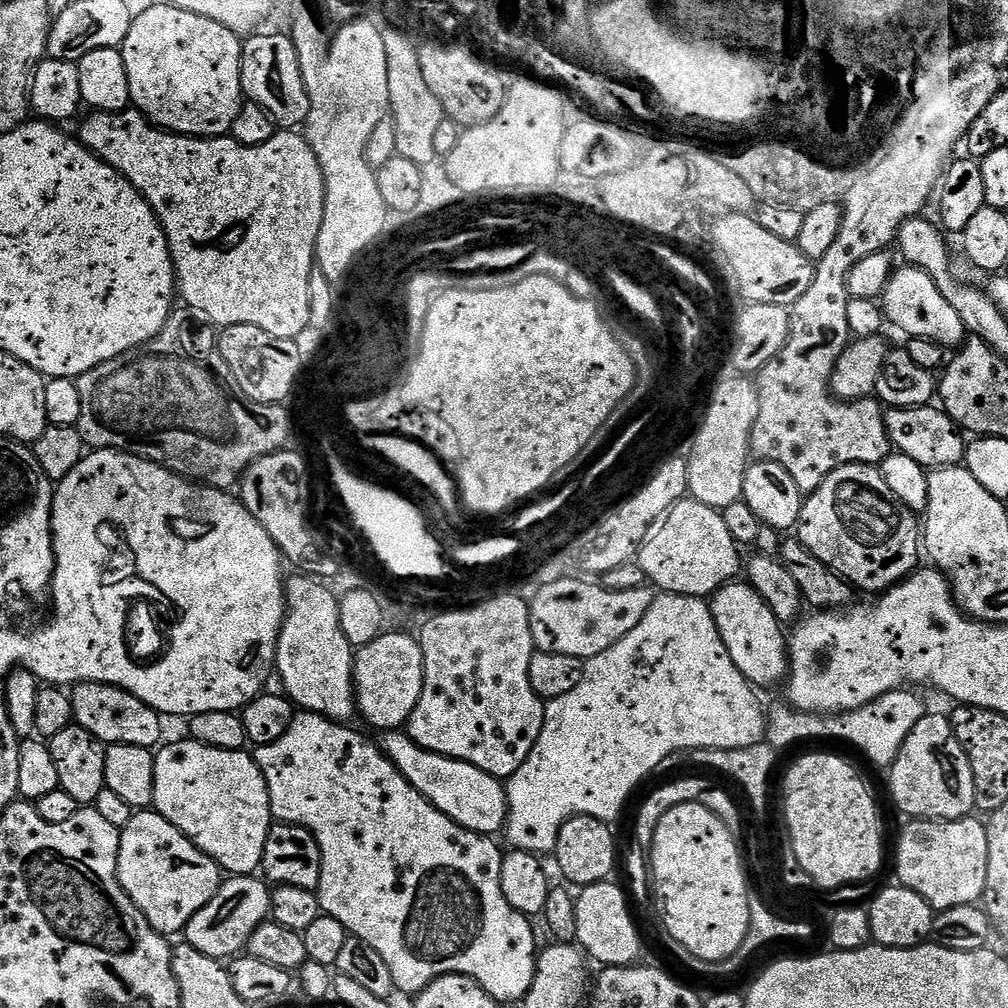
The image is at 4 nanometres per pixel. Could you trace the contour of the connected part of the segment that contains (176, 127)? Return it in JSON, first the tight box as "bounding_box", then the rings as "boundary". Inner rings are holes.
{"bounding_box":[122,2,245,138],"boundary":[[[171,2],[156,4],[145,12],[137,11],[122,45],[135,111],[148,117],[155,127],[175,132],[177,136],[211,138],[229,135],[245,99],[240,81],[241,47],[242,40],[237,33],[210,18],[178,10]]]}

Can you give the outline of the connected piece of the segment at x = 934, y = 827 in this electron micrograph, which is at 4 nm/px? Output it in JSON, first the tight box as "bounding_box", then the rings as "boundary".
{"bounding_box":[896,815,988,910],"boundary":[[[975,815],[964,816],[960,820],[917,820],[913,819],[900,832],[900,841],[896,844],[896,876],[903,887],[909,888],[917,892],[921,898],[929,904],[934,910],[943,910],[945,908],[953,908],[954,906],[966,906],[967,904],[975,904],[984,895],[984,887],[986,886],[986,866],[988,865],[988,847],[986,846],[986,834],[988,833],[985,821],[977,818]]]}

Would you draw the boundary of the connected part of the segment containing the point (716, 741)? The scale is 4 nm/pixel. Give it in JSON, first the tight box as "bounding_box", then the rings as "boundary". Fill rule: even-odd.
{"bounding_box":[506,592,766,854],"boundary":[[[673,592],[660,594],[653,599],[650,610],[646,610],[646,618],[626,634],[626,638],[618,638],[610,650],[602,650],[602,654],[594,654],[584,661],[582,682],[570,690],[570,694],[562,694],[562,698],[554,698],[544,705],[544,721],[542,734],[538,734],[538,742],[534,742],[534,750],[530,750],[530,758],[518,766],[514,775],[506,781],[508,793],[508,823],[506,837],[508,848],[518,852],[533,854],[555,853],[560,828],[570,818],[589,816],[605,822],[613,822],[620,816],[624,803],[632,796],[632,791],[659,766],[663,760],[671,758],[675,752],[691,753],[697,748],[717,748],[718,750],[738,750],[746,746],[763,744],[766,740],[766,712],[760,709],[757,689],[734,666],[734,658],[730,658],[730,650],[726,650],[726,642],[722,642],[722,634],[718,634],[718,626],[712,617],[712,605],[707,599],[698,596],[679,596]]]}

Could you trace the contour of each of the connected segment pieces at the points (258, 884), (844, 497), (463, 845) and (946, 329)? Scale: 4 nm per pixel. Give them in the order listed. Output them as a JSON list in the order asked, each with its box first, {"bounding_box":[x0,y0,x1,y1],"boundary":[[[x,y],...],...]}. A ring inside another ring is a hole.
[{"bounding_box":[182,875,272,962],"boundary":[[[255,875],[232,876],[225,879],[214,898],[210,898],[210,902],[206,902],[206,906],[202,906],[194,918],[190,918],[182,936],[186,943],[194,946],[194,950],[224,962],[247,949],[254,930],[266,923],[271,911],[272,895],[269,885],[263,879]]]},{"bounding_box":[794,464,922,594],"boundary":[[[847,464],[838,470],[834,470],[824,479],[822,486],[818,486],[818,490],[814,490],[800,505],[800,521],[797,522],[794,529],[795,539],[802,542],[802,546],[806,546],[806,550],[818,558],[818,562],[822,562],[831,572],[841,576],[848,581],[853,589],[861,588],[864,592],[876,592],[875,594],[883,594],[889,588],[893,588],[900,581],[908,579],[913,572],[917,571],[918,565],[922,560],[922,524],[918,519],[917,513],[905,510],[901,505],[896,503],[896,499],[892,497],[890,486],[886,486],[884,476],[880,473],[879,467],[870,464]]]},{"bounding_box":[254,710,538,1005],"boundary":[[[300,710],[290,722],[290,730],[286,730],[286,734],[278,738],[278,742],[259,745],[254,752],[256,765],[266,778],[273,817],[285,824],[300,824],[303,828],[308,828],[318,842],[322,854],[322,878],[315,893],[320,899],[321,913],[330,918],[338,918],[338,922],[342,922],[349,937],[366,942],[370,950],[375,950],[382,957],[382,962],[386,962],[386,967],[390,970],[390,978],[394,978],[397,993],[418,994],[426,986],[430,986],[430,982],[443,976],[458,974],[478,982],[478,986],[482,986],[482,990],[486,990],[486,994],[490,994],[501,1005],[512,1004],[515,1000],[516,1003],[523,1001],[534,982],[538,947],[536,948],[536,936],[532,933],[533,921],[518,910],[514,910],[514,906],[506,902],[506,894],[502,894],[500,883],[504,856],[499,846],[495,844],[497,841],[466,830],[458,826],[458,822],[446,818],[446,814],[439,812],[425,796],[414,790],[414,786],[410,786],[410,782],[406,782],[403,774],[389,762],[388,757],[373,741],[371,744],[362,733],[348,727],[352,726],[330,720],[316,712]]]},{"bounding_box":[880,266,968,350],"boundary":[[[909,266],[895,269],[880,299],[880,305],[884,309],[885,319],[911,339],[926,338],[945,350],[952,350],[960,347],[967,337],[968,331],[958,312],[946,301],[935,282],[922,269]]]}]

